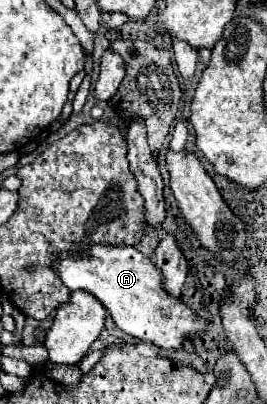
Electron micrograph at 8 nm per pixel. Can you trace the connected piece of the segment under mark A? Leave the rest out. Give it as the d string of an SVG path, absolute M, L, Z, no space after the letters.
M92 244L90 246L90 260L74 260L74 262L68 262L72 256L68 254L66 258L58 258L52 268L54 272L58 274L58 278L64 282L64 286L68 286L70 290L86 290L90 292L92 296L96 296L102 306L110 312L114 324L130 334L130 336L136 336L138 340L144 340L144 342L152 342L160 348L168 348L168 350L174 350L174 348L180 348L182 342L186 338L190 338L192 334L198 334L206 328L206 324L202 320L198 320L198 316L186 306L182 304L180 300L176 298L170 298L164 290L162 290L162 274L160 270L154 266L154 262L144 256L142 252L138 252L134 246L108 246L108 244Z

